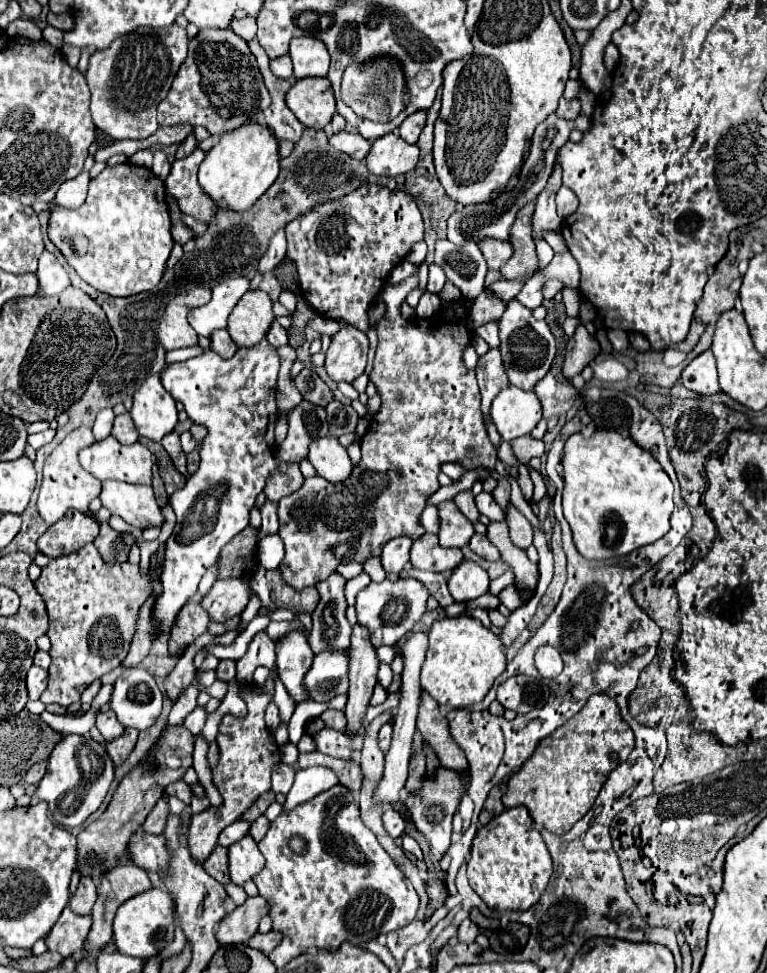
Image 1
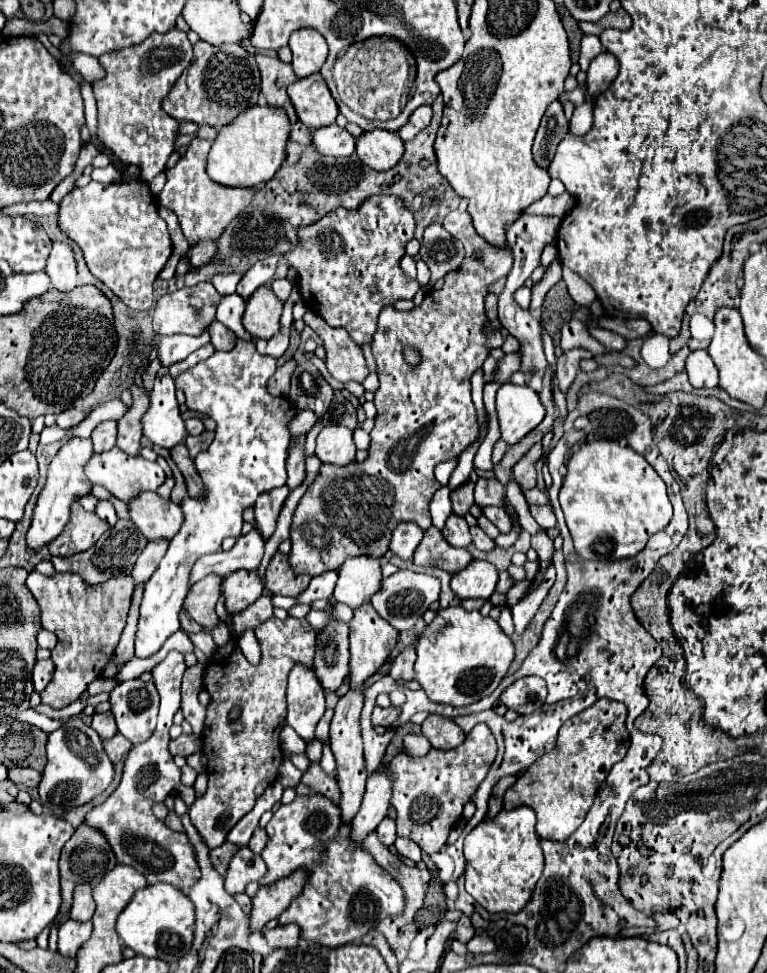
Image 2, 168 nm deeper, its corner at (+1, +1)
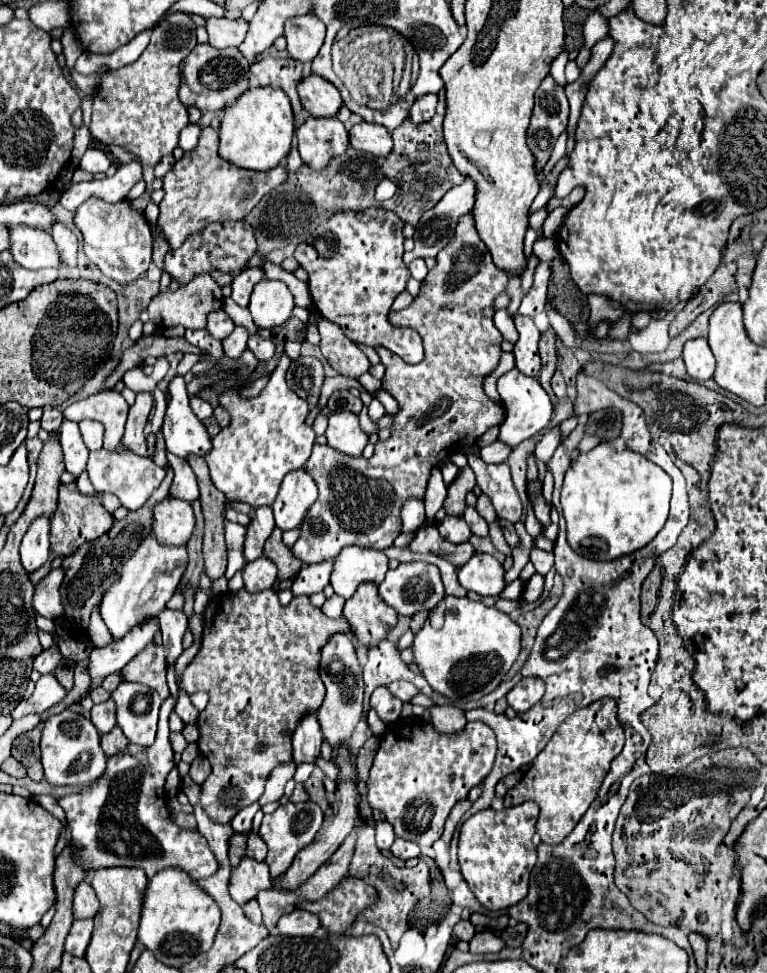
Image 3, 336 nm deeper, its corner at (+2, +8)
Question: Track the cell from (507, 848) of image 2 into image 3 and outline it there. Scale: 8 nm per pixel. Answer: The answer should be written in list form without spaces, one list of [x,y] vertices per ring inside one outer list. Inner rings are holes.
[[[525,801],[517,807],[505,809],[503,821],[495,821],[495,815],[495,809],[483,809],[471,815],[459,831],[461,875],[477,901],[489,911],[507,909],[525,899],[529,873],[537,861],[533,835],[536,832],[539,807],[533,801]]]

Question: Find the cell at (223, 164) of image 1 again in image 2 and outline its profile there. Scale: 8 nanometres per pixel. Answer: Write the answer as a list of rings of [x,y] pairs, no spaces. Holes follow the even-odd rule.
[[[252,106],[244,110],[230,126],[224,126],[214,140],[206,172],[210,180],[228,188],[254,188],[274,178],[276,170],[286,158],[286,142],[288,142],[288,120],[278,108],[270,106]]]

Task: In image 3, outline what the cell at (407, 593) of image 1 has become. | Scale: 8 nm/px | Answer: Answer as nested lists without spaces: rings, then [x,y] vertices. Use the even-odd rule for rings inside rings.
[[[415,561],[415,563],[401,563],[397,569],[387,571],[385,581],[379,585],[379,593],[385,599],[385,603],[389,603],[399,615],[415,615],[417,611],[431,611],[443,597],[445,597],[445,589],[443,589],[443,581],[439,575],[439,569],[431,563],[423,563],[423,561]]]

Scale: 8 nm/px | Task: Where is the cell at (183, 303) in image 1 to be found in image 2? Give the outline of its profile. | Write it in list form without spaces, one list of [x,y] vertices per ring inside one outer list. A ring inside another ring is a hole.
[[[200,282],[192,288],[182,288],[172,294],[160,296],[154,308],[154,332],[158,336],[174,336],[174,334],[188,334],[188,336],[198,336],[216,316],[216,308],[220,304],[220,294],[210,282]],[[200,310],[200,316],[194,312]]]

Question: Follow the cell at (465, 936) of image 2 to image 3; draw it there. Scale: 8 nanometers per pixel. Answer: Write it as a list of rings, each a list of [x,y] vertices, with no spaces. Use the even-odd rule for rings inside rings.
[[[459,921],[453,929],[453,935],[461,941],[471,941],[471,937],[475,935],[475,927],[471,925],[471,921]]]

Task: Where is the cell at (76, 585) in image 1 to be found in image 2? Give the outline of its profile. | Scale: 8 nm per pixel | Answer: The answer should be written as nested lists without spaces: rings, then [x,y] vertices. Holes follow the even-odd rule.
[[[30,572],[26,584],[40,604],[42,628],[58,636],[58,644],[52,650],[56,670],[50,684],[42,690],[42,702],[52,708],[66,708],[78,700],[88,690],[88,684],[100,678],[112,662],[120,634],[126,626],[134,580],[130,574],[122,574],[90,586],[74,572],[56,572],[52,576]]]

